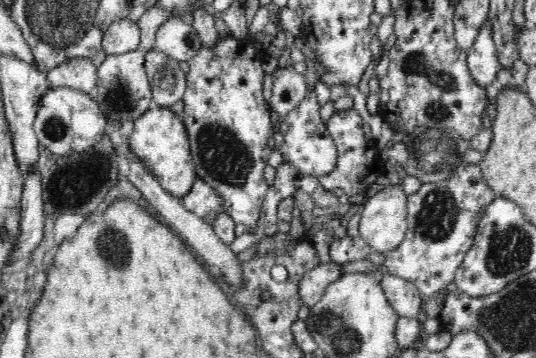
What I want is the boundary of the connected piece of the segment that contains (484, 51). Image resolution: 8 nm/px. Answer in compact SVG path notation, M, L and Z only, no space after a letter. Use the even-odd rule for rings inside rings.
M490 21L480 27L480 33L474 40L474 45L467 51L467 66L470 75L480 87L496 82L496 75L500 71L500 62L497 56L497 47L491 34Z

